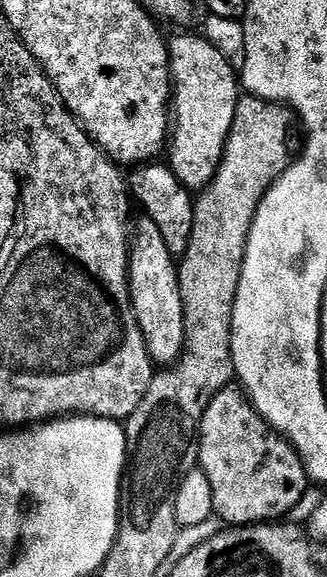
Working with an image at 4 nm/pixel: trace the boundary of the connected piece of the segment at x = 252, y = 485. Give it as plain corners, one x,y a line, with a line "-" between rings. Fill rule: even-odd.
229,384
224,389
219,390
214,397
208,402
207,406
203,407
201,418
198,418
198,441
200,444
200,456
198,459
199,469
206,472
206,476
210,480
210,488
212,489
212,495
214,496
214,514
218,519
221,518
224,522
229,522
227,525
232,528
247,528
249,526
255,526
257,524
272,524
280,518
283,514
288,514
300,501
304,498
304,493
307,492
308,486
310,487
310,479
304,470
304,462
300,459
300,454
291,442
280,434
277,430
272,429
269,426
268,421
264,419
261,414
252,405
247,393
239,385

